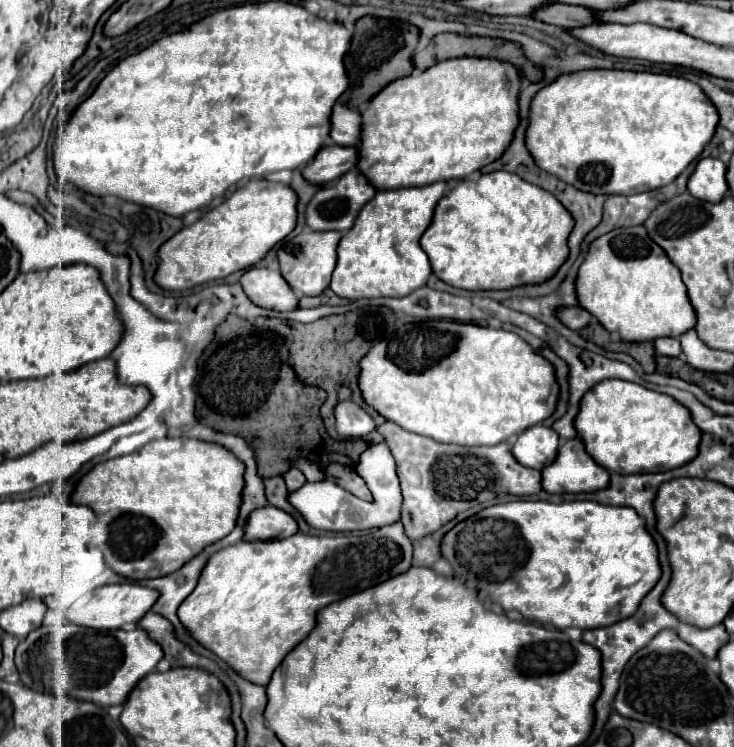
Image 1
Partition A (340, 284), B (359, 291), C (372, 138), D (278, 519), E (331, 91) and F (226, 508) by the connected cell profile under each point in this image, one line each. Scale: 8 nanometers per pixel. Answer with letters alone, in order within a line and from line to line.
A B
C
D
E
F

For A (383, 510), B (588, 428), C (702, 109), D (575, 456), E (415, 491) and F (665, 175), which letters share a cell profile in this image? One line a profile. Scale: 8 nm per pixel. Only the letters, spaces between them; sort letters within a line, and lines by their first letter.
A
B
C F
D
E

